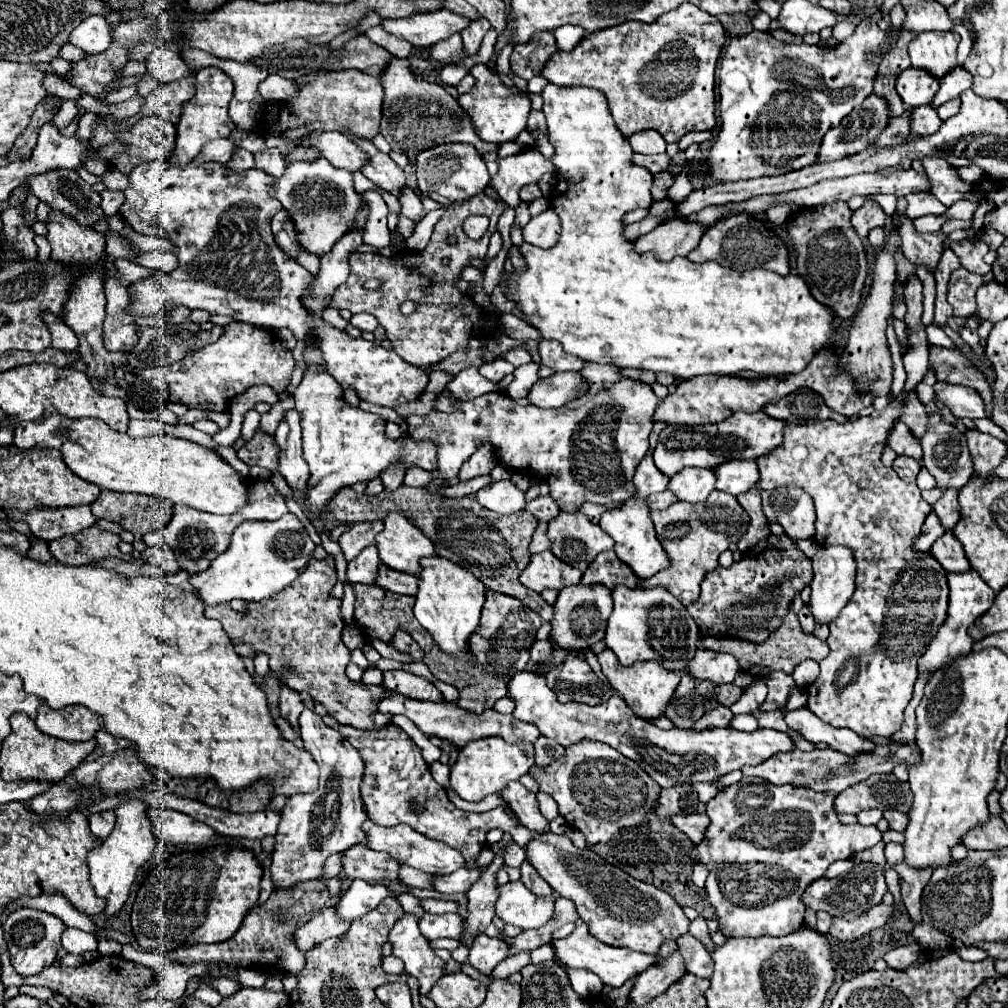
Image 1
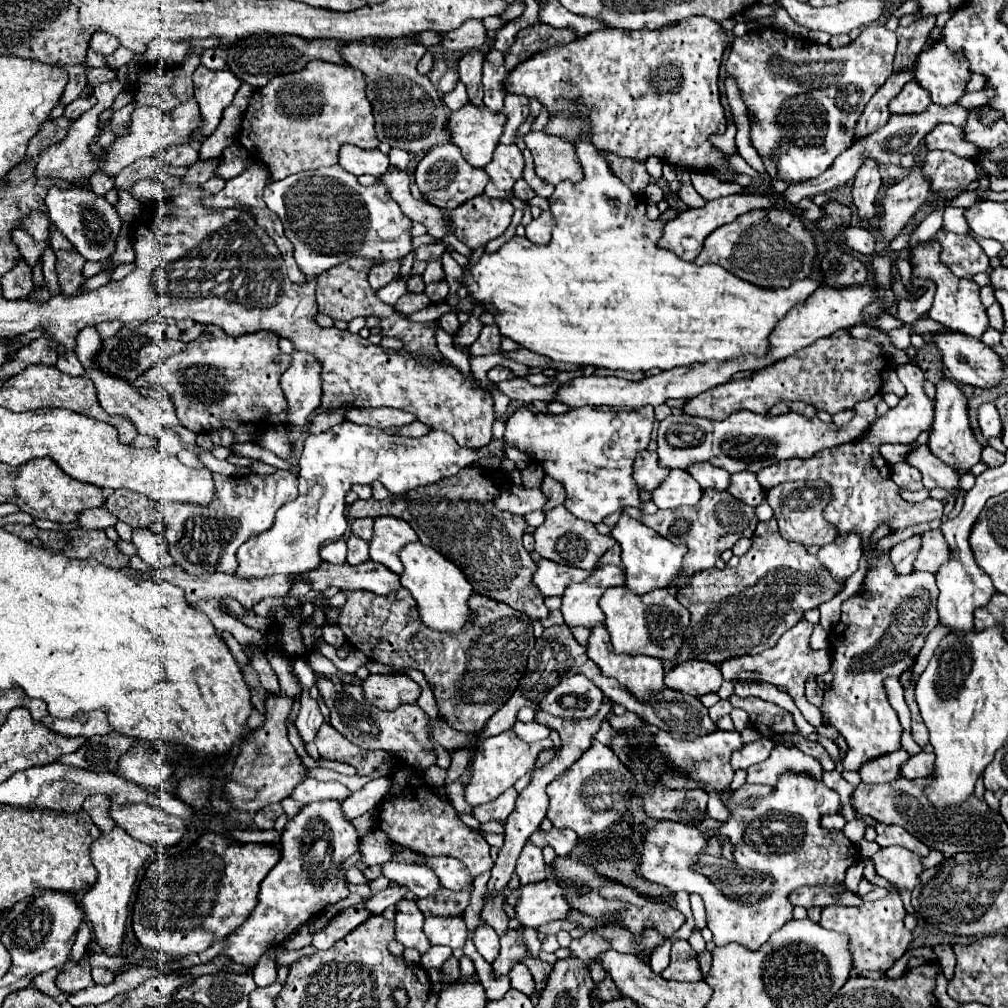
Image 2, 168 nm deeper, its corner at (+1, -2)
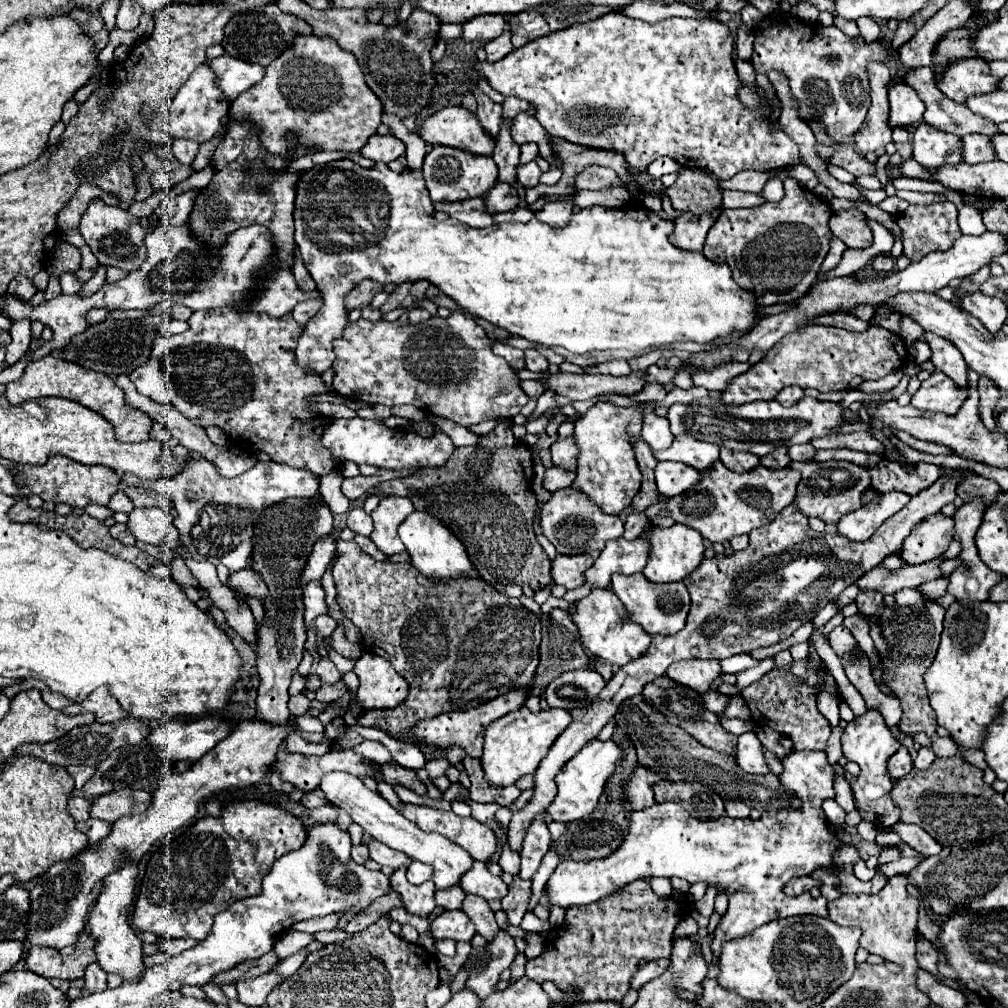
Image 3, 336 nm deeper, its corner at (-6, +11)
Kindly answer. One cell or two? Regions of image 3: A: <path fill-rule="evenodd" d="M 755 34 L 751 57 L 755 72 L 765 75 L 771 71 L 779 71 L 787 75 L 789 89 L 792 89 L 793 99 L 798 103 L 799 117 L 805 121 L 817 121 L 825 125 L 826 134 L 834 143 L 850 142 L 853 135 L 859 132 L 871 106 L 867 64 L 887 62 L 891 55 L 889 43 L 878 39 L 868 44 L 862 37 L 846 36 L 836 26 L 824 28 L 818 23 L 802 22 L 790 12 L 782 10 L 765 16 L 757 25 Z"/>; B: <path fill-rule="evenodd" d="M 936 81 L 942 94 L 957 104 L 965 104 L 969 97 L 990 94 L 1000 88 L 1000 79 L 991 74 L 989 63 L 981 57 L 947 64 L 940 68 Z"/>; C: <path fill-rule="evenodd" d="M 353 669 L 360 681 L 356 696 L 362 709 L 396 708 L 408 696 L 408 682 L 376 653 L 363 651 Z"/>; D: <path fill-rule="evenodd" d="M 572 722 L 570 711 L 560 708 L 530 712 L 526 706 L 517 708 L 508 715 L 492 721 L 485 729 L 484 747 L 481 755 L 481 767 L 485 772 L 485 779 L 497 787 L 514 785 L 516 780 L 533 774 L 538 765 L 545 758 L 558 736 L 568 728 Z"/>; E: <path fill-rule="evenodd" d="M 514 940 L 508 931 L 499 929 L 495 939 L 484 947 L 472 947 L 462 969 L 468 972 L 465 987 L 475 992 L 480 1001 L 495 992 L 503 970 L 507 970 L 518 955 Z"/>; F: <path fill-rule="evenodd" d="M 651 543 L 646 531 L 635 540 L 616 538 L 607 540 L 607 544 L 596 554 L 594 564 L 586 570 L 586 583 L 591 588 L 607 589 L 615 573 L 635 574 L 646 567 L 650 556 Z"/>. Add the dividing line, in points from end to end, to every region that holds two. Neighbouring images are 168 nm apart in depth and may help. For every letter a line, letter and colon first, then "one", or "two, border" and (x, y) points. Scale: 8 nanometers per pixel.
A: one
B: one
C: one
D: one
E: one
F: one

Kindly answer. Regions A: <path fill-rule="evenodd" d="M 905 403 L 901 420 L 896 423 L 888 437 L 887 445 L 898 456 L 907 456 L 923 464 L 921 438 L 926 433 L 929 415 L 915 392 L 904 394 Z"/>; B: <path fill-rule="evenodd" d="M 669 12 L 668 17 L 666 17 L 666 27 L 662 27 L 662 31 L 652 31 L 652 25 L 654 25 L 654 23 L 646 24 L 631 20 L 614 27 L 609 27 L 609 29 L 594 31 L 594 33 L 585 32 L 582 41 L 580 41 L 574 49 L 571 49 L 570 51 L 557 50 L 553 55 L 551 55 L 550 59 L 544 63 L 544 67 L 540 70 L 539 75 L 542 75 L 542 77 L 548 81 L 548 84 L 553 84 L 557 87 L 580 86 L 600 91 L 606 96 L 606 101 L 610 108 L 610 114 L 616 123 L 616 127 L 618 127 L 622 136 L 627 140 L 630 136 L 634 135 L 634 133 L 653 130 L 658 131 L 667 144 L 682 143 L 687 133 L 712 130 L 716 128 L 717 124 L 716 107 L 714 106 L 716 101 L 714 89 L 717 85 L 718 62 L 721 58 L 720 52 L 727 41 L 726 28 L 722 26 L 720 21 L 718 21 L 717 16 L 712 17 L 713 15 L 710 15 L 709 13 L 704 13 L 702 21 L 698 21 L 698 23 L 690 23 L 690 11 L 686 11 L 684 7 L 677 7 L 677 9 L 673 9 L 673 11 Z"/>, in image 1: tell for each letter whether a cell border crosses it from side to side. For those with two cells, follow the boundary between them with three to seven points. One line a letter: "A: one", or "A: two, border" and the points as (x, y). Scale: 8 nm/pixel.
A: two, border (901, 419), (909, 430), (920, 439)
B: one

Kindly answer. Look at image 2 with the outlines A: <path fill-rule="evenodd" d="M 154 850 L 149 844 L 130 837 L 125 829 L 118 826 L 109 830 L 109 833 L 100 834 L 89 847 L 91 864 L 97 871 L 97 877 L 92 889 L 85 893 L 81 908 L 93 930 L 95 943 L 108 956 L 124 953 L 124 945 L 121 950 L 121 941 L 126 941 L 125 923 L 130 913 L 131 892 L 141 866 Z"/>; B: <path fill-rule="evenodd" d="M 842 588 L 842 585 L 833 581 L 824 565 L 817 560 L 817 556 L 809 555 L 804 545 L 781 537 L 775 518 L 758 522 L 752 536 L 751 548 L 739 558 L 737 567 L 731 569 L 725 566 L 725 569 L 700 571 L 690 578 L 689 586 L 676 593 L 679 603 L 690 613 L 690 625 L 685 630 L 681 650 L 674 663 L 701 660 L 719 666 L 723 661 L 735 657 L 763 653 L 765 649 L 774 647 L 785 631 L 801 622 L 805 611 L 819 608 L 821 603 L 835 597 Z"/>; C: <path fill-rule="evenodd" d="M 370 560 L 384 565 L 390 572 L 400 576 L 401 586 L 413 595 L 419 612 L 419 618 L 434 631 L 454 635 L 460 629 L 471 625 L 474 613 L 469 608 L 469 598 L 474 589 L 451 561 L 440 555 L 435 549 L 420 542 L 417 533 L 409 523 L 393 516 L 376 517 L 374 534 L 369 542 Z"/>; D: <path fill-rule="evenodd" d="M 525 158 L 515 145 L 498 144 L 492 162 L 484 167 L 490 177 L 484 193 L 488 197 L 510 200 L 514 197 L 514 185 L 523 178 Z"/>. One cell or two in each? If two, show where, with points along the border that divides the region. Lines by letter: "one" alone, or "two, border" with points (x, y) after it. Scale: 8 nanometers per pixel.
A: one
B: one
C: two, border (419, 542), (409, 543), (399, 551), (398, 557), (403, 567), (401, 575)
D: one

